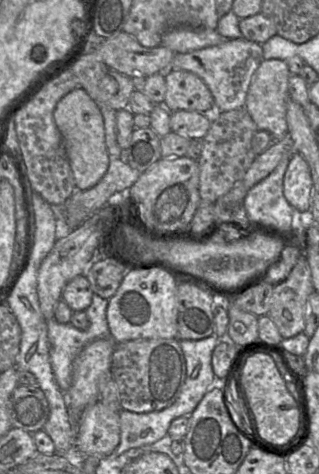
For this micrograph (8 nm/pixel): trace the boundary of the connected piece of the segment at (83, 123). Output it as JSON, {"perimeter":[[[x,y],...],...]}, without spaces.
{"perimeter":[[[77,87],[58,101],[53,118],[63,138],[76,190],[93,187],[107,172],[110,161],[105,142],[103,116],[99,107],[84,89]]]}

